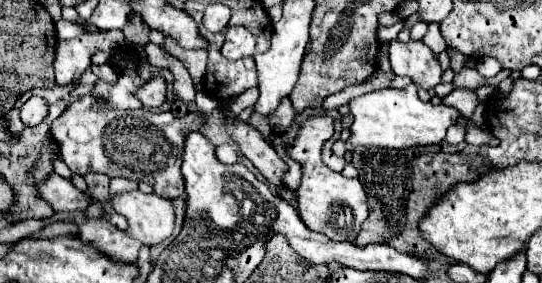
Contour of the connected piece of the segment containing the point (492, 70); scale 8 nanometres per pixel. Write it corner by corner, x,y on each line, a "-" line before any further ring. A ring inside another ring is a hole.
483,58
483,60
477,62
477,72
485,78
493,78
501,72
501,64
495,58

